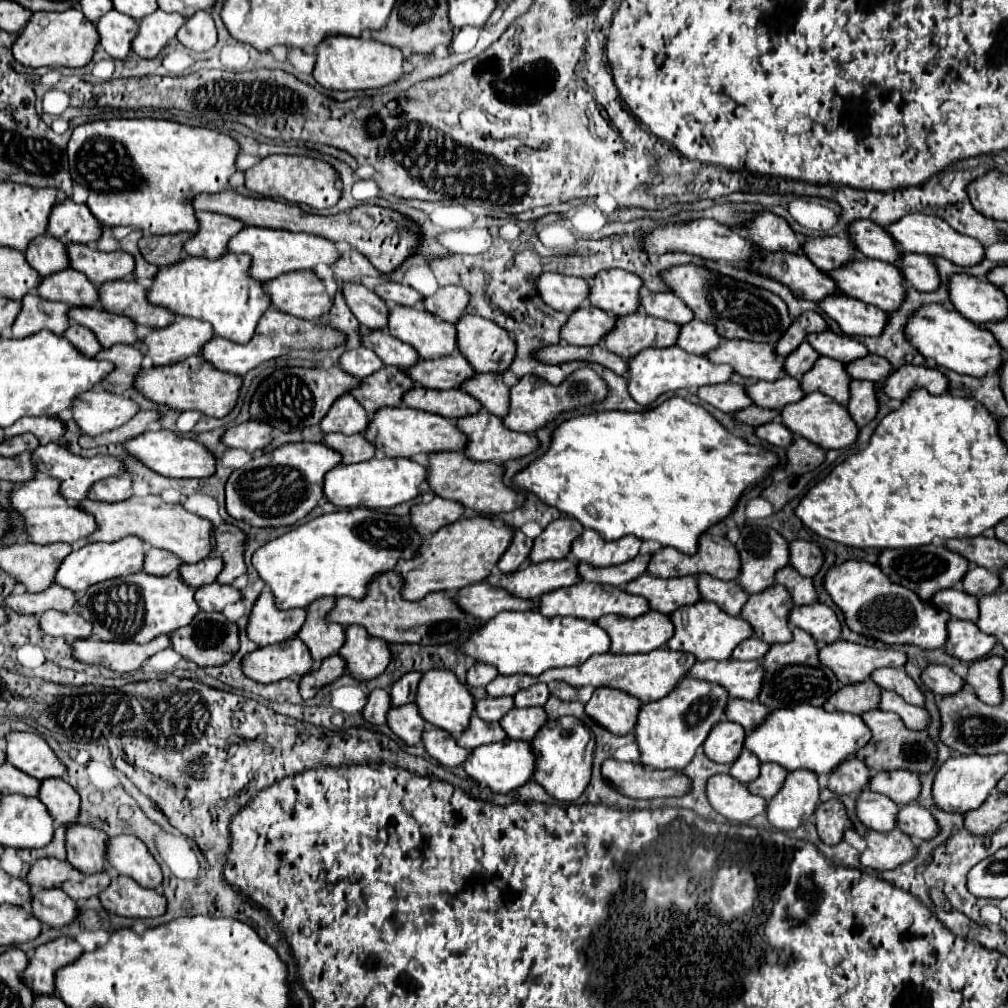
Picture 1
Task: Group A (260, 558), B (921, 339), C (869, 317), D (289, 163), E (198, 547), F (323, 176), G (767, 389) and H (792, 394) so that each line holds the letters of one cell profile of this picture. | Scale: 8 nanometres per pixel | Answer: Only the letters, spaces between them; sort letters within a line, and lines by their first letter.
A
B
C
D F
E
G H

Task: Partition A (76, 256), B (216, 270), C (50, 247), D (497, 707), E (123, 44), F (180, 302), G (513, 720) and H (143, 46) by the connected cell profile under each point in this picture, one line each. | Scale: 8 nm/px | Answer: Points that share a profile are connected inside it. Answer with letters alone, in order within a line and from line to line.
A
B F
C
D
E
G
H

